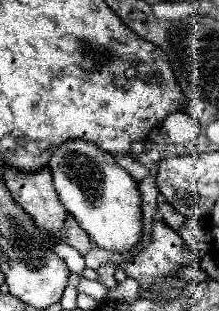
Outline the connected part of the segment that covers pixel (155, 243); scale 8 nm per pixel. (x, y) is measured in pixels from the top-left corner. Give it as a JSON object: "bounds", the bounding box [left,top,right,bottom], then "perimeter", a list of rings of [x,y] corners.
{"bounds":[118,221,198,289],"perimeter":[[[154,221],[152,237],[146,249],[128,261],[122,261],[118,267],[128,277],[136,279],[144,289],[150,289],[156,279],[174,275],[174,271],[184,263],[198,267],[198,255],[190,251],[180,235],[164,221]]]}

